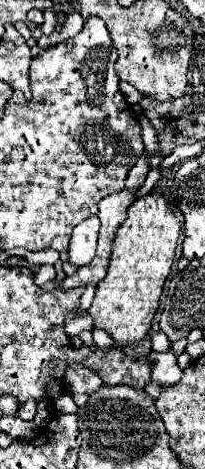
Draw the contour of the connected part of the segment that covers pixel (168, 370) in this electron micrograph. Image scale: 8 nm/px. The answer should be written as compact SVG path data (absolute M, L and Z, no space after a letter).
M168 350L166 354L150 352L148 362L150 362L150 368L152 368L152 382L156 382L164 388L174 386L174 382L180 382L182 370L178 368L176 356L172 354L172 350Z

